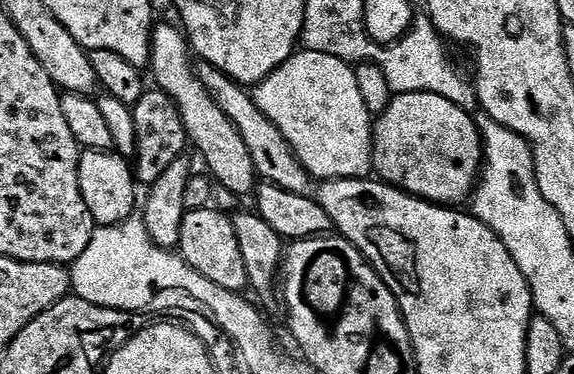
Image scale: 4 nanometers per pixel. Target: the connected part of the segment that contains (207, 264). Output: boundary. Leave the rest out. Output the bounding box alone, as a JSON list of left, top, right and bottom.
[177,208,248,292]

